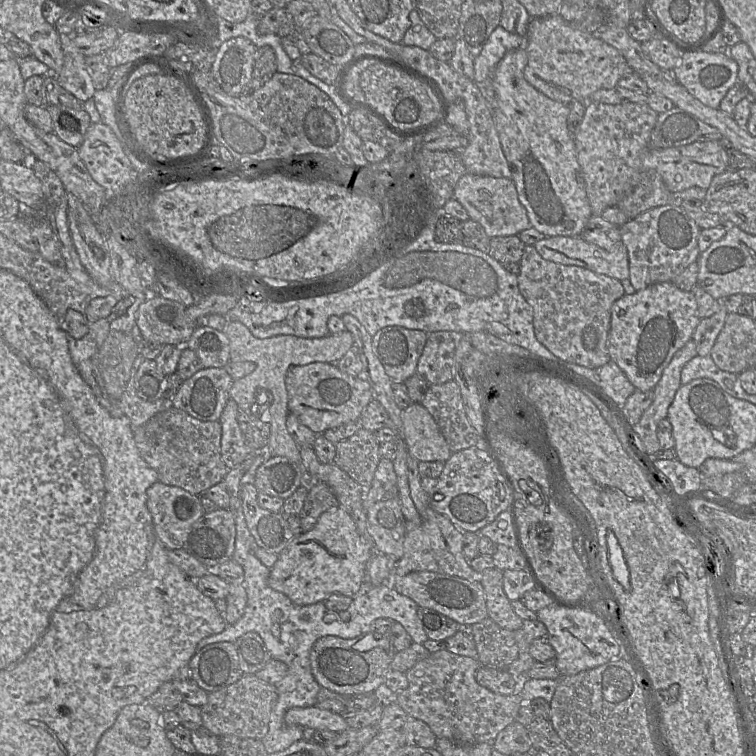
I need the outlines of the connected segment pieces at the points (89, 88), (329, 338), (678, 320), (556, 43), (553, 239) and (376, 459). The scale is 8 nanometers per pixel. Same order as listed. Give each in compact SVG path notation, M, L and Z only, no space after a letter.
M71 37L63 38L64 64L55 75L59 84L82 102L94 96L96 91L86 69L85 56L73 45Z
M227 321L223 332L227 335L230 345L230 362L254 362L255 370L240 379L234 380L229 391L230 399L234 400L240 409L249 410L255 402L258 390L264 390L272 395L272 403L266 411L266 420L270 424L270 438L266 447L269 457L282 456L296 463L302 463L300 447L296 444L286 427L289 414L288 392L285 376L293 366L308 365L314 362L337 363L354 345L352 334L348 331L330 333L321 338L302 338L294 335L277 335L265 339L253 336L249 329L239 321Z
M673 282L656 283L633 294L624 294L613 303L611 308L608 336L611 360L618 364L637 390L643 392L654 390L674 354L692 339L700 320L694 294L691 291L679 289Z
M559 14L530 19L526 52L525 79L548 98L564 104L576 100L588 102L595 91L618 86L621 77L632 71L616 48L592 33L574 28Z
M558 235L545 237L534 247L541 257L555 263L583 267L620 281L629 278L628 252L622 242L604 249L580 236Z
M360 427L354 435L335 444L334 463L364 489L371 487L381 461L375 434Z

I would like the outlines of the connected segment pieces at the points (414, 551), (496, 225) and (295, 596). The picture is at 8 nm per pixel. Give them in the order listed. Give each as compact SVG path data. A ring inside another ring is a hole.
M429 506L426 518L422 518L420 525L406 521L404 554L397 561L394 574L402 577L410 572L431 571L467 580L477 579L476 572L463 553L464 536L465 532L458 529L446 516L437 513Z
M466 173L459 179L453 198L466 209L471 220L481 224L489 238L518 235L521 231L531 227L527 211L518 199L512 178Z
M333 507L324 512L316 525L308 532L295 536L270 568L268 584L274 590L285 594L294 604L306 606L324 602L332 594L355 597L364 587L367 562L375 553L374 544L365 541L357 531L351 515L342 507Z

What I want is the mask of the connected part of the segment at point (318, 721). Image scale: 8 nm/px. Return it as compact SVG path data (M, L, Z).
M317 706L291 708L285 713L284 721L288 726L301 726L336 733L348 729L346 717L343 714L336 714Z

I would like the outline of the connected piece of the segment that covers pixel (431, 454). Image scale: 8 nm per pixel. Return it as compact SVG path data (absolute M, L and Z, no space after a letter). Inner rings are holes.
M412 403L402 411L403 440L409 455L419 462L446 462L452 455L443 434L428 410Z

